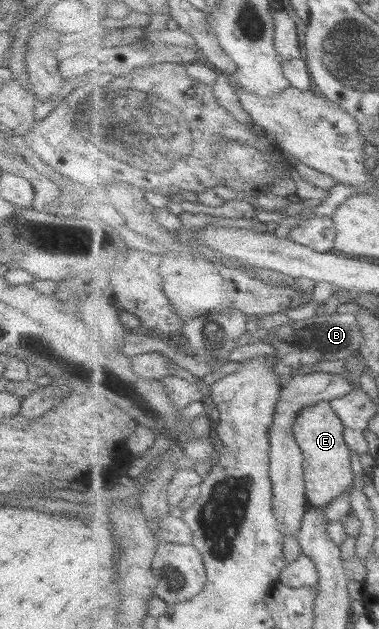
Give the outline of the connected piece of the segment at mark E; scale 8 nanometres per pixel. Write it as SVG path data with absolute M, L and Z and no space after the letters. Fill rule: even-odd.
M321 401L300 412L293 430L305 454L305 478L310 506L318 506L324 510L337 497L350 492L356 479L352 469L352 449L348 446L346 437L346 425L331 401Z

